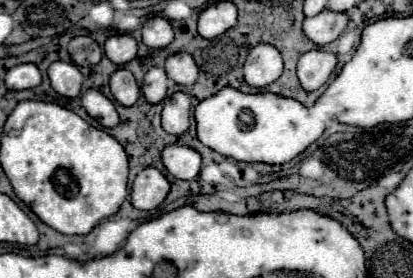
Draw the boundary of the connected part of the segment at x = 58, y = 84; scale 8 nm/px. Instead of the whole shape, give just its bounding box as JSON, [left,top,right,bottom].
[48,61,84,97]

